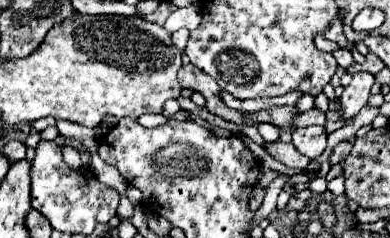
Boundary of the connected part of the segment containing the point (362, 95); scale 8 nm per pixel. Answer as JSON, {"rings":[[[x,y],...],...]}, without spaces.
{"rings":[[[354,74],[352,76],[352,82],[348,88],[344,88],[342,96],[340,96],[340,102],[342,102],[342,112],[346,118],[352,118],[360,112],[360,108],[366,106],[368,102],[368,96],[370,96],[370,88],[374,84],[374,76],[372,74]]]}

